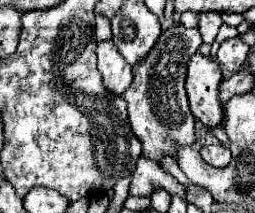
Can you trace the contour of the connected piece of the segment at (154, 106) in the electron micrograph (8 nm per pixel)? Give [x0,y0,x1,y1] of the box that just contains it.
[121,23,203,161]

